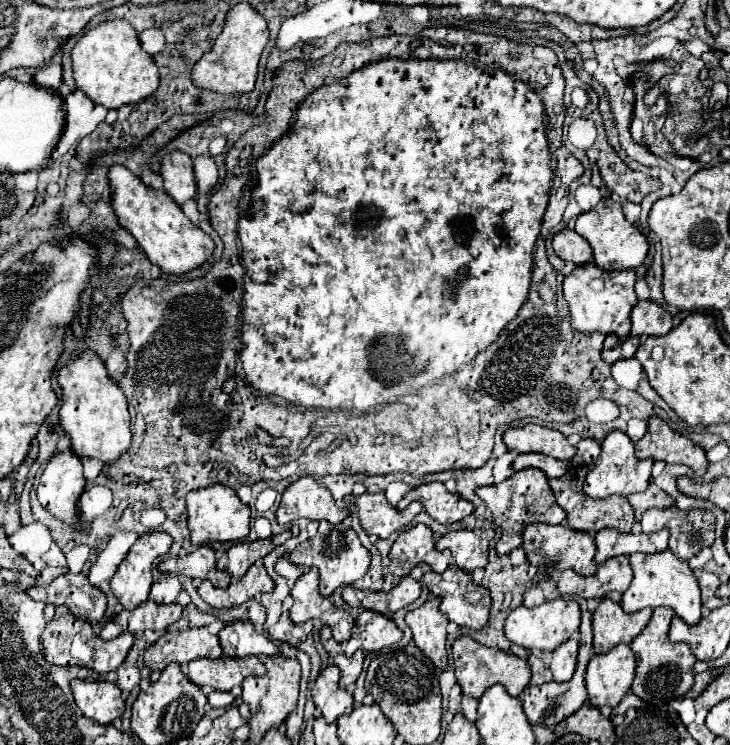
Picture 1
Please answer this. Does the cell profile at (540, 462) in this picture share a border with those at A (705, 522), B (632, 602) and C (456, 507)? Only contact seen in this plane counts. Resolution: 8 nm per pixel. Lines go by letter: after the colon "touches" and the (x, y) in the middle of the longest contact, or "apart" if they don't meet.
A: apart
B: apart
C: apart

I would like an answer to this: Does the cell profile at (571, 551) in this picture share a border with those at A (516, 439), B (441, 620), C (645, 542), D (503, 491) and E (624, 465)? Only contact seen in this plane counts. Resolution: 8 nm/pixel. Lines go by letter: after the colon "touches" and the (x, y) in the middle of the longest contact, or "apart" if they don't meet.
A: apart
B: apart
C: touches (595, 550)
D: touches (528, 525)
E: apart

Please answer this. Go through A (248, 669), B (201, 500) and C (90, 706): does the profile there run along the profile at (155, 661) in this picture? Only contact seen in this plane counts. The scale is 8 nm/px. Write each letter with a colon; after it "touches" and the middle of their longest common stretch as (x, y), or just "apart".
A: touches (206, 657)
B: apart
C: apart

